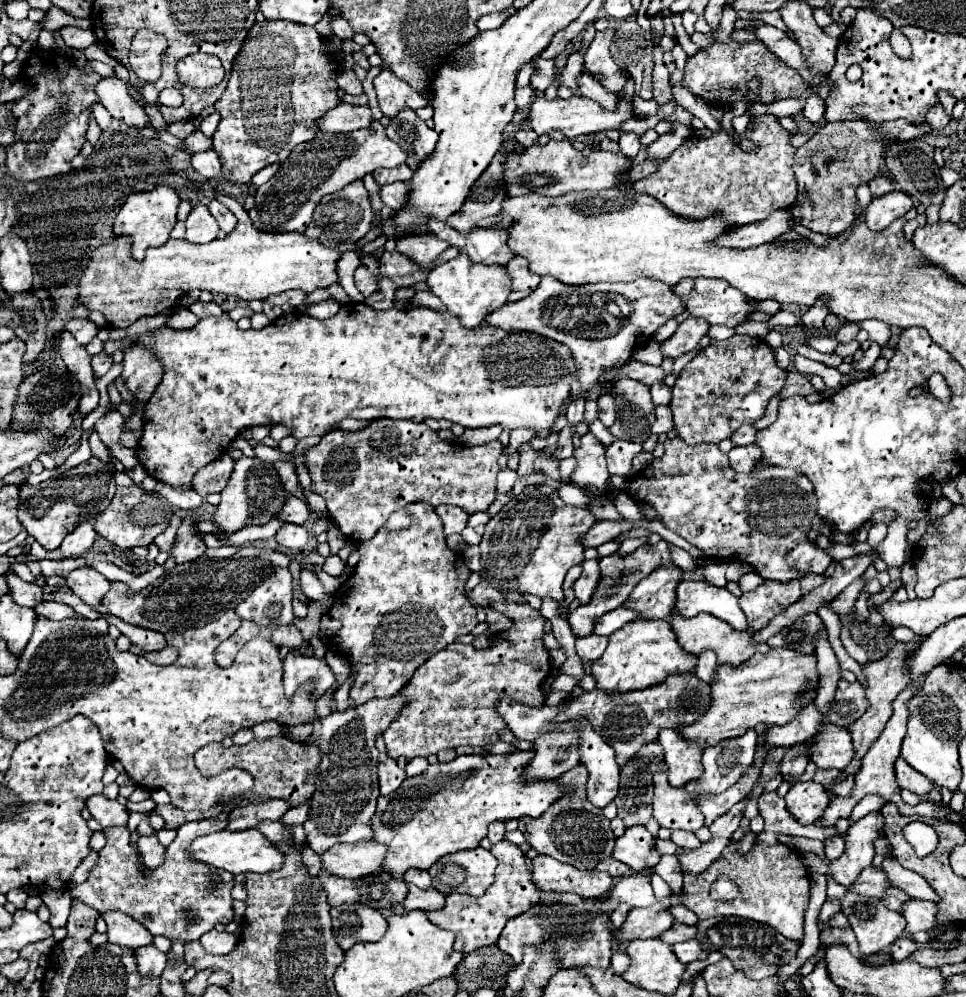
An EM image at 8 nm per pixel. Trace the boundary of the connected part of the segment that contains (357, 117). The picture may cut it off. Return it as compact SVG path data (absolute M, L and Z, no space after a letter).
M340 103L338 107L330 109L322 119L320 119L320 129L322 131L332 131L332 133L348 133L356 131L362 127L368 127L372 123L372 111L368 105L348 105Z

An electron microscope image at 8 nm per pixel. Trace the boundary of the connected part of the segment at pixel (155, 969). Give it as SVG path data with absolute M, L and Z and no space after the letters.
M144 945L134 951L138 961L138 971L144 977L158 977L166 967L166 953L158 951L154 945Z

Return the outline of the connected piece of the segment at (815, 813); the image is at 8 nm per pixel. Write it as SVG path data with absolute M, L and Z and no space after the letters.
M806 781L806 783L796 783L790 787L788 795L784 797L788 811L796 821L808 825L820 819L820 813L824 813L828 805L828 795L824 791L824 785L816 781Z

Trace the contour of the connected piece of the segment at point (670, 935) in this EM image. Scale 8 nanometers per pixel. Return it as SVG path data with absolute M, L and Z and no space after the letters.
M676 923L672 925L672 929L664 931L660 935L660 939L668 945L674 945L674 943L682 943L682 941L688 941L688 939L694 939L696 937L696 927L692 925L682 925L682 923Z

